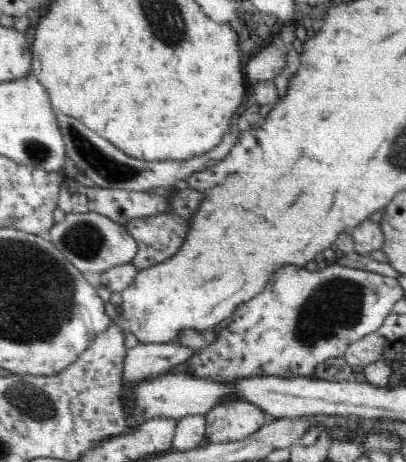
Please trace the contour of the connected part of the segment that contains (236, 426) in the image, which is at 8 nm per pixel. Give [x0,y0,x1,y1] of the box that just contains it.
[205,400,266,443]

